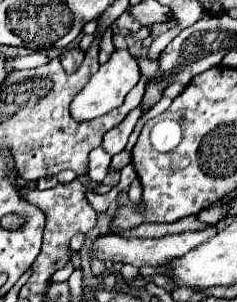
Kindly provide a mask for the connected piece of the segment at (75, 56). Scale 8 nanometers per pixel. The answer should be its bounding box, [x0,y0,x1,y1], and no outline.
[60,48,84,74]

